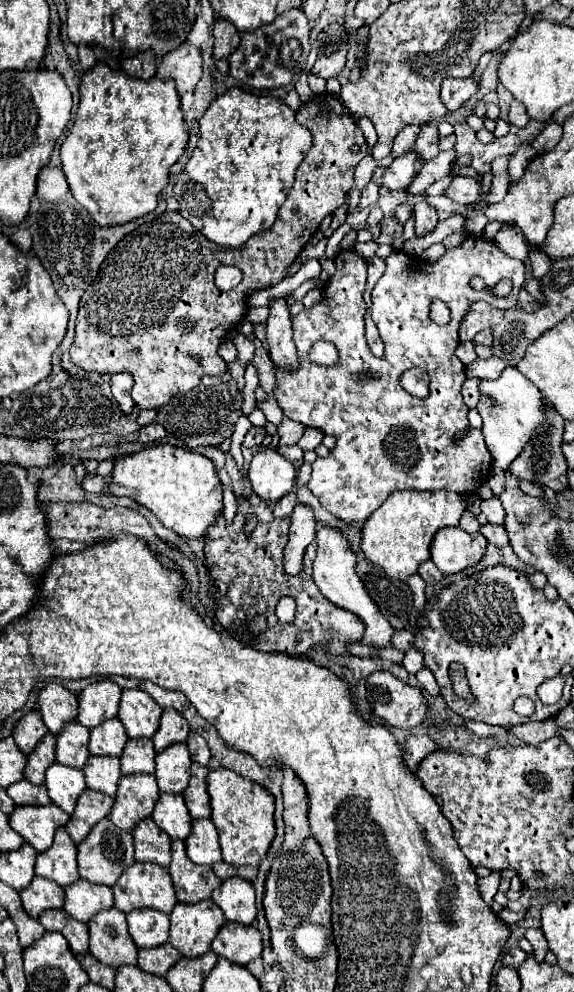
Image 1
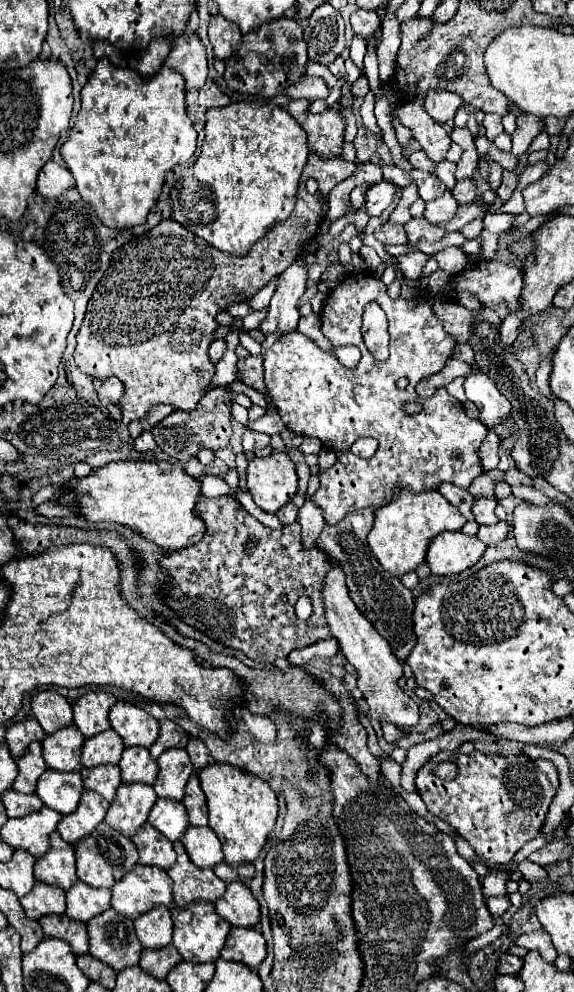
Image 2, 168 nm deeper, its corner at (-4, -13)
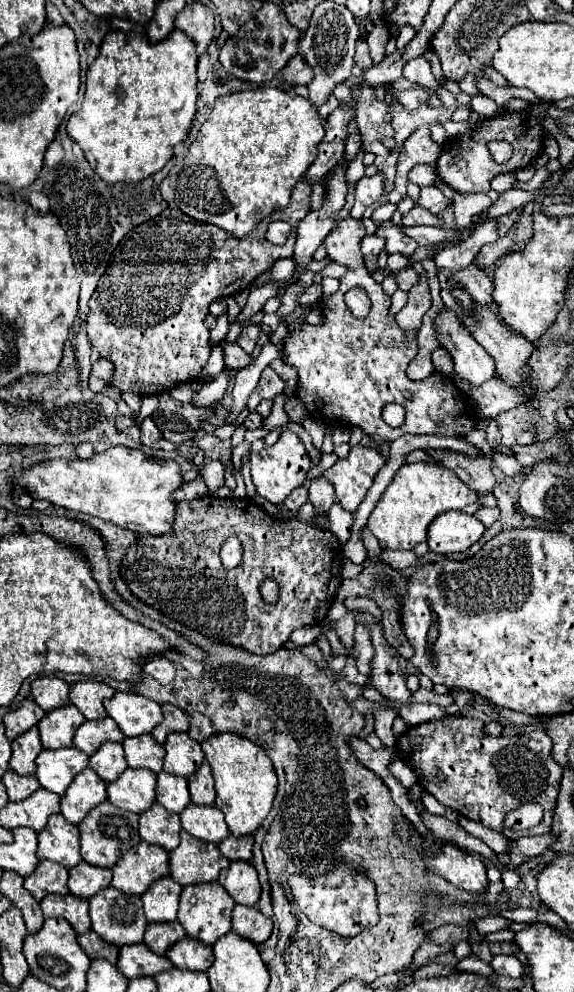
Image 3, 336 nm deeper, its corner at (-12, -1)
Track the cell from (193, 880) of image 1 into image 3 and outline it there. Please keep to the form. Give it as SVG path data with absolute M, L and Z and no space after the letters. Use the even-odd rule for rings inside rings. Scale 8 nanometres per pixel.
M181 831L181 845L169 853L171 879L181 887L217 881L219 873L231 865L213 843L205 843L187 831Z

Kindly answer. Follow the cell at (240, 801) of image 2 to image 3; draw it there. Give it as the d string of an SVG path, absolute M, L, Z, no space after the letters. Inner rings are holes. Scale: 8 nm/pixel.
M235 733L211 735L209 741L201 743L201 747L215 777L215 807L223 811L231 835L253 835L261 827L263 819L269 815L273 799L277 795L277 775L271 759L267 757L265 749L253 745L245 737L237 737Z

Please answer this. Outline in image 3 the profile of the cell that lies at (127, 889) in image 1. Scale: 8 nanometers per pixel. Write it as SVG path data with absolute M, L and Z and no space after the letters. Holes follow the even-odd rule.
M141 841L137 849L121 855L113 867L111 885L127 895L143 895L155 881L169 875L169 853Z

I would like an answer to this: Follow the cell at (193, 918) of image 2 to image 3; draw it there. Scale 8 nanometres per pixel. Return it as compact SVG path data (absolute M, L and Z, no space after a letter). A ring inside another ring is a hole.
M217 881L187 885L181 893L179 923L183 925L187 937L197 939L205 945L213 945L219 937L223 937L231 931L231 911L233 911L233 907L235 907L235 901L229 897L229 893L225 893L225 889Z

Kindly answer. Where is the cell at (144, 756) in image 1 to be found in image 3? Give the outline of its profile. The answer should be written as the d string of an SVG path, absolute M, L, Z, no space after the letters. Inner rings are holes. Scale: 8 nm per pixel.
M149 733L141 737L127 737L123 741L123 749L125 749L125 759L129 767L135 767L135 769L145 767L155 773L161 771L165 749Z

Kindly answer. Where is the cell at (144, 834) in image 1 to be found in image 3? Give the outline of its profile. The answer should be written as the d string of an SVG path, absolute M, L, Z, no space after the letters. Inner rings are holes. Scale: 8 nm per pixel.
M153 803L151 809L139 815L139 835L143 841L151 845L159 845L167 851L179 847L181 821L179 815L169 813L163 805Z

